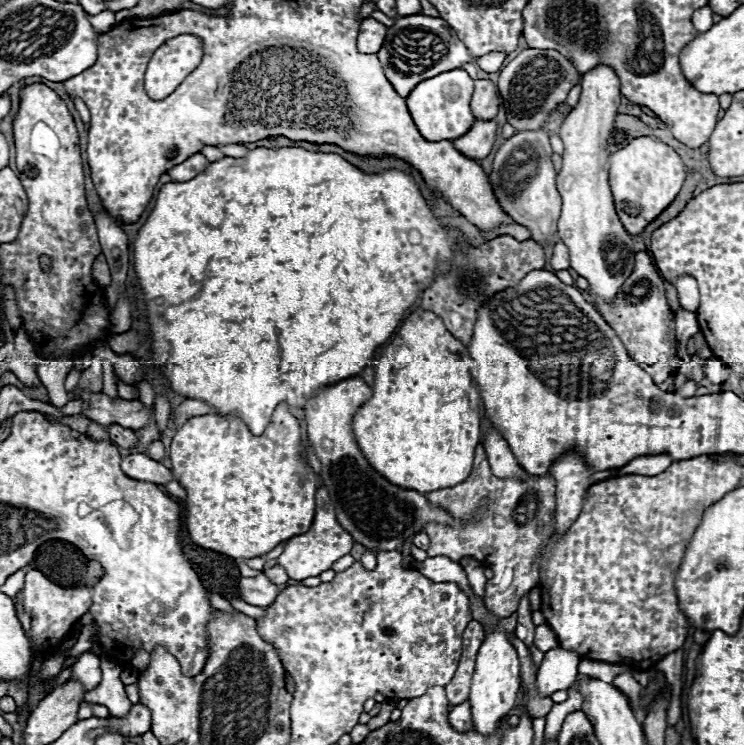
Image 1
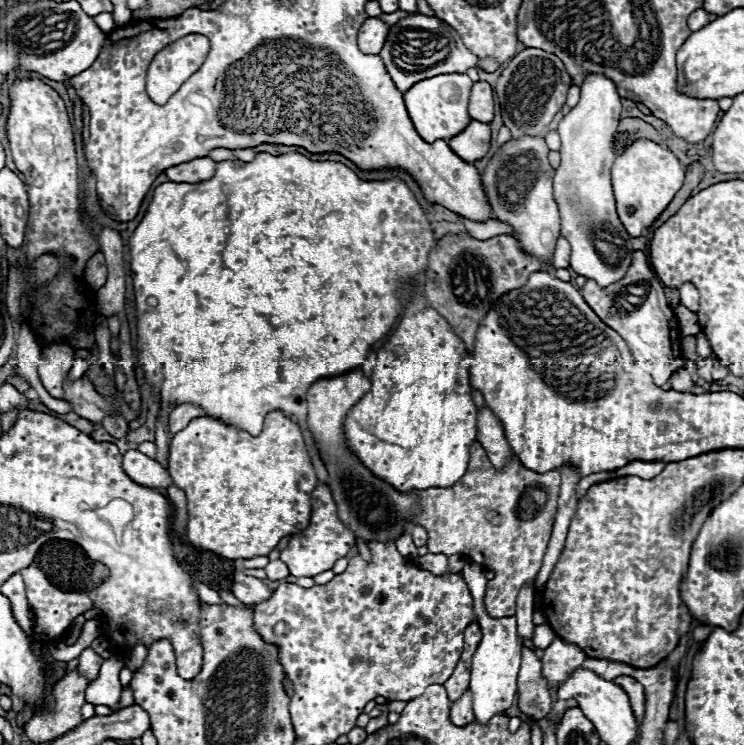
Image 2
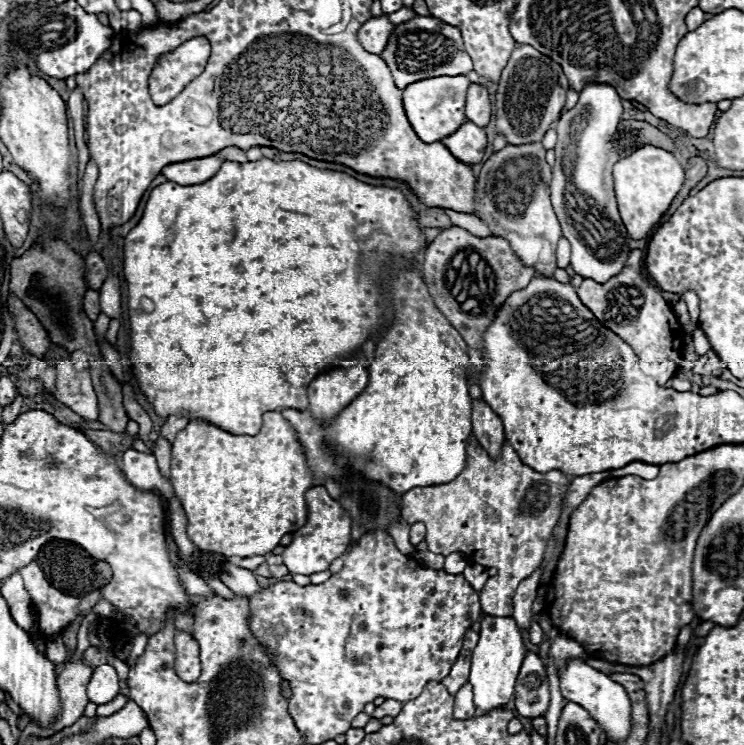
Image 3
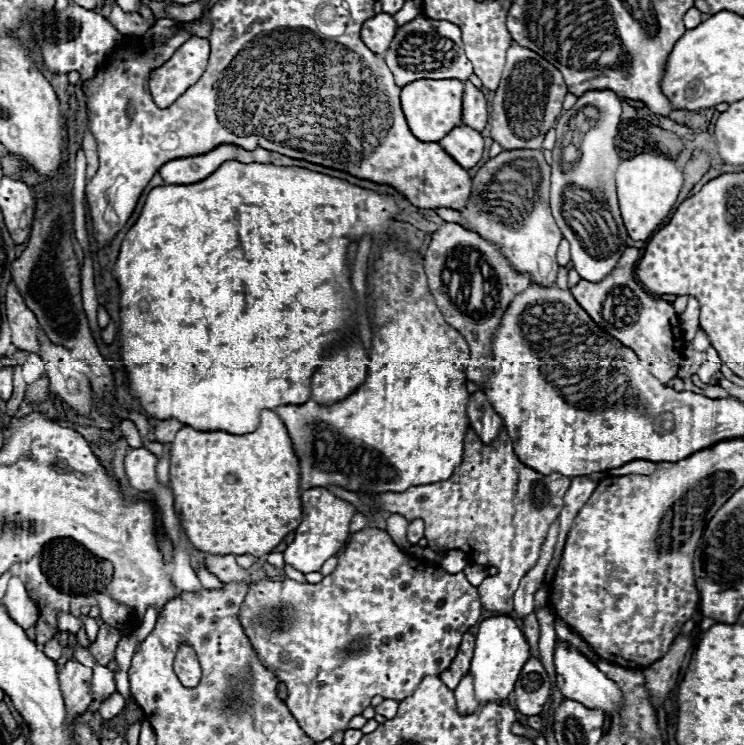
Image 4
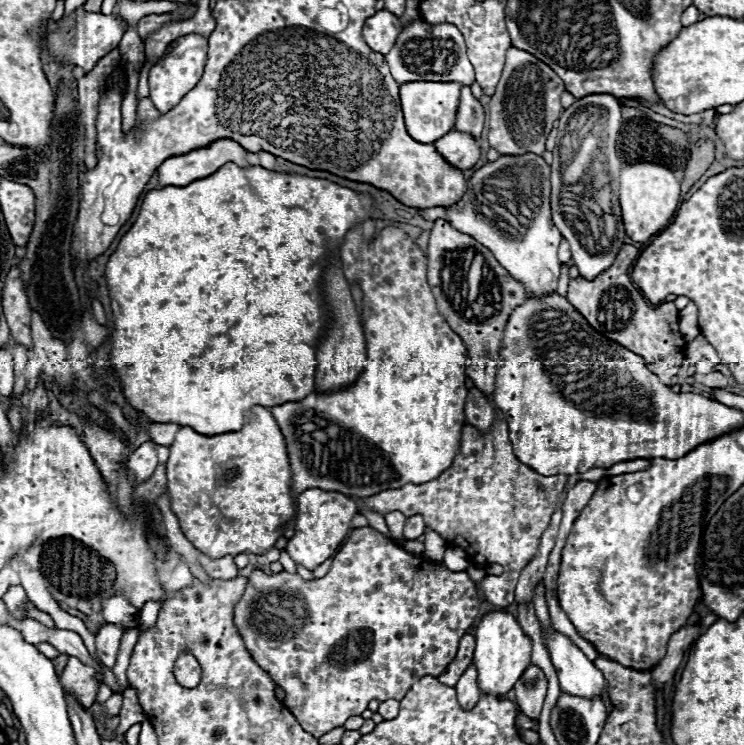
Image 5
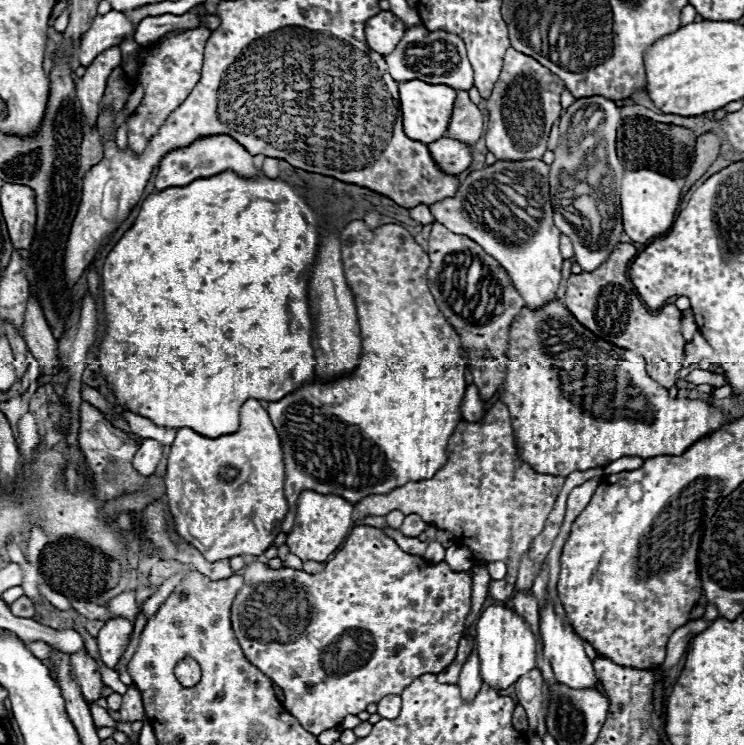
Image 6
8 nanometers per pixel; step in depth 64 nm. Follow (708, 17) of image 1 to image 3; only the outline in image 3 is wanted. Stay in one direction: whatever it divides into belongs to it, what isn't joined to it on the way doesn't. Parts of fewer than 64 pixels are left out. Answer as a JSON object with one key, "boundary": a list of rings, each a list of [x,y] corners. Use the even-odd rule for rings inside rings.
{"boundary":[[[694,8],[694,10],[690,10],[688,12],[688,16],[686,16],[686,26],[688,26],[688,30],[696,30],[700,24],[704,24],[706,22],[706,12],[702,12],[700,8]]]}

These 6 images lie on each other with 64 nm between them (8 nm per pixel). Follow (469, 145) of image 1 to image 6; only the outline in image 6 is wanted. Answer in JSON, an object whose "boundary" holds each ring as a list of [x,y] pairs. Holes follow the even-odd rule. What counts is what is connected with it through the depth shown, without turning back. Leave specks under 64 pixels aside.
{"boundary":[[[442,136],[440,140],[428,144],[428,148],[438,166],[448,174],[460,174],[472,164],[472,146],[456,138]]]}

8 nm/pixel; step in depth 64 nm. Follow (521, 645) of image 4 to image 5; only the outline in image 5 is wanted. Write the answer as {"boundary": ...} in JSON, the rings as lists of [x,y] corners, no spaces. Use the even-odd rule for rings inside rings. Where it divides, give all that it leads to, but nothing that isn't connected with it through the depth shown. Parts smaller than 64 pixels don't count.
{"boundary":[[[490,612],[486,614],[476,630],[476,652],[474,652],[474,666],[478,670],[478,688],[482,694],[504,696],[512,690],[516,680],[522,676],[526,666],[530,664],[532,642],[522,632],[520,624],[512,614],[506,612]]]}

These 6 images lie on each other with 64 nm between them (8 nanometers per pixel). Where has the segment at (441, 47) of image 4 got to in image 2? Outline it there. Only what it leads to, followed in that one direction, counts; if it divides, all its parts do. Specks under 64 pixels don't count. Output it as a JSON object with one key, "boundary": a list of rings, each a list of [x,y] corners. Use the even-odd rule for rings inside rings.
{"boundary":[[[410,14],[402,18],[398,24],[394,24],[388,32],[386,44],[382,52],[378,54],[392,76],[396,88],[404,94],[408,86],[414,86],[420,82],[420,78],[432,78],[436,74],[450,74],[450,72],[466,72],[472,66],[478,66],[478,58],[462,44],[456,30],[452,30],[446,22],[440,22],[436,16],[424,16],[424,14]]]}

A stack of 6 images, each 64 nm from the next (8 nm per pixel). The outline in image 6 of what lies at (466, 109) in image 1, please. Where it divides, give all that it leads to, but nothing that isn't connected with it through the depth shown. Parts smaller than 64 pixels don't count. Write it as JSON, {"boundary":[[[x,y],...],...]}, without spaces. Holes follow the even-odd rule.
{"boundary":[[[422,80],[400,82],[400,108],[404,114],[404,132],[408,134],[408,138],[418,140],[422,144],[430,144],[442,138],[448,130],[454,100],[456,100],[456,88],[444,84],[428,84]]]}

